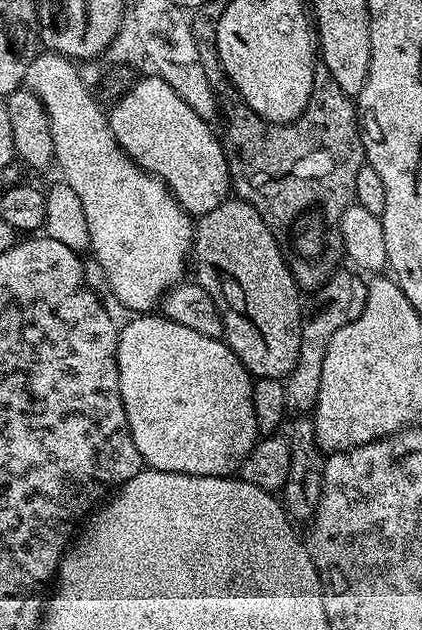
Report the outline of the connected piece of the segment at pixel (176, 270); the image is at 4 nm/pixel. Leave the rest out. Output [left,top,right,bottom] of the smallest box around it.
[25,49,194,313]

